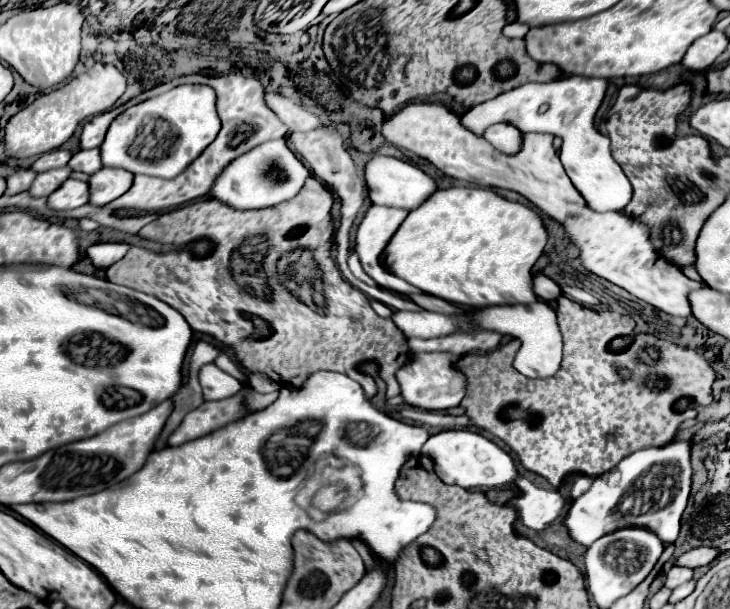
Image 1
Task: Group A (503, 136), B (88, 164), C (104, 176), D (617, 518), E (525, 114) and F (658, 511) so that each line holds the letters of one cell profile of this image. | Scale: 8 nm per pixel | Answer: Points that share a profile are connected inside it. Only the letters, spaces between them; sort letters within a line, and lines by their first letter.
A
B
C
D F
E

